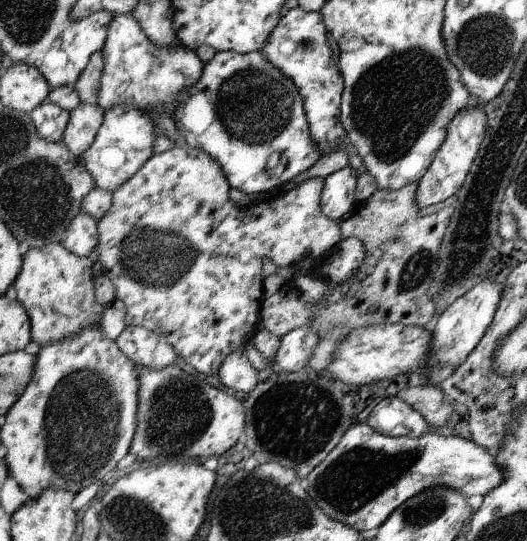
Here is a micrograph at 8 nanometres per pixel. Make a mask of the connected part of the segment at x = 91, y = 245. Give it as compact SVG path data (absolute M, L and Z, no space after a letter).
M82 211L72 222L67 235L64 246L68 247L70 251L74 251L76 255L82 257L96 257L101 233L99 221L93 215Z

